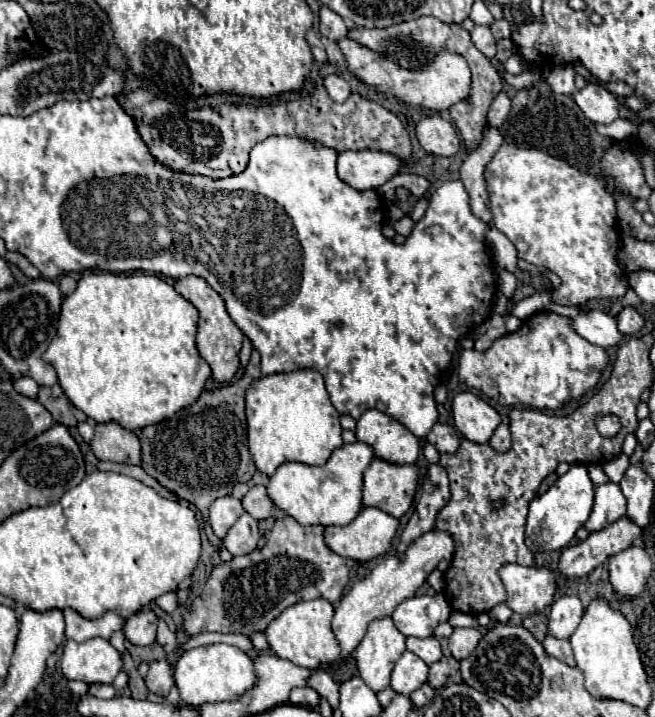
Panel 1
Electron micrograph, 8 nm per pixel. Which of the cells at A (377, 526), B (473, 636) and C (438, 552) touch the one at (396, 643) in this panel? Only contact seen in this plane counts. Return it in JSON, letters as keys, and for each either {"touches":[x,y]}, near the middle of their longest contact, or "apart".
{"A":"apart","B":"apart","C":{"touches":[366,631]}}

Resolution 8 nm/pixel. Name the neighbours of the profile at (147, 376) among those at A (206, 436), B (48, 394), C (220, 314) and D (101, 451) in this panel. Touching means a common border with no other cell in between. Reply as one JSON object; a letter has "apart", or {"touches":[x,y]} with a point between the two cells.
{"A":{"touches":[171,416]},"B":{"touches":[65,394]},"C":{"touches":[196,329]},"D":{"touches":[117,424]}}

